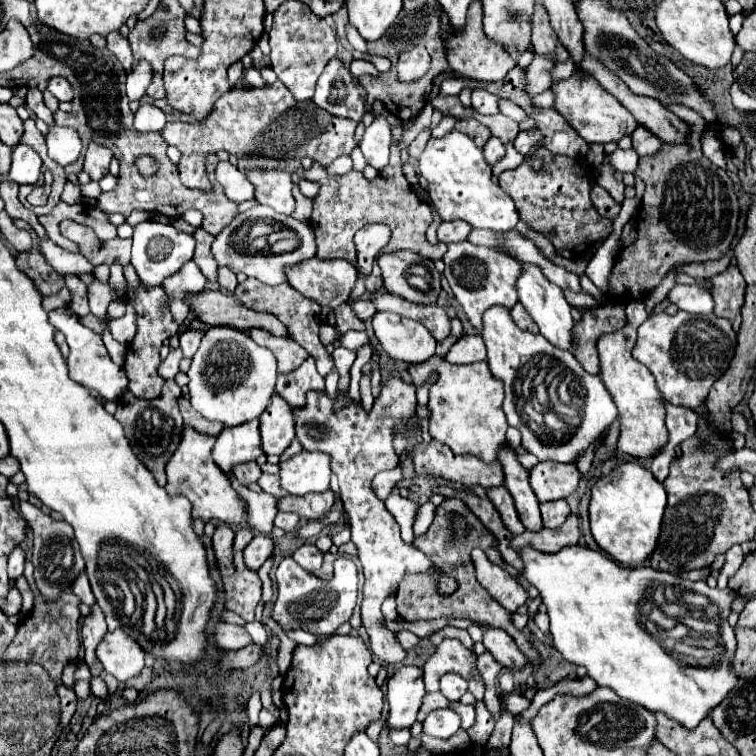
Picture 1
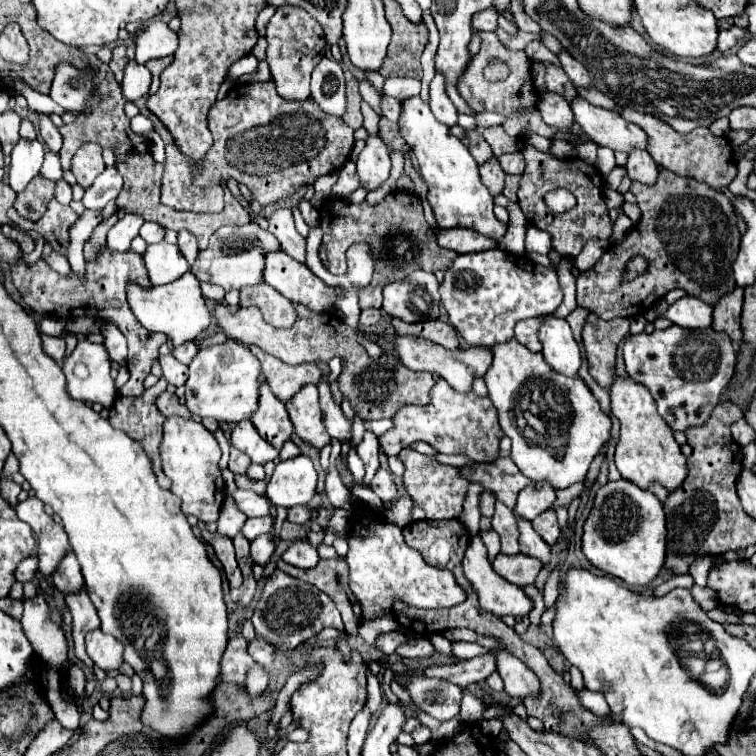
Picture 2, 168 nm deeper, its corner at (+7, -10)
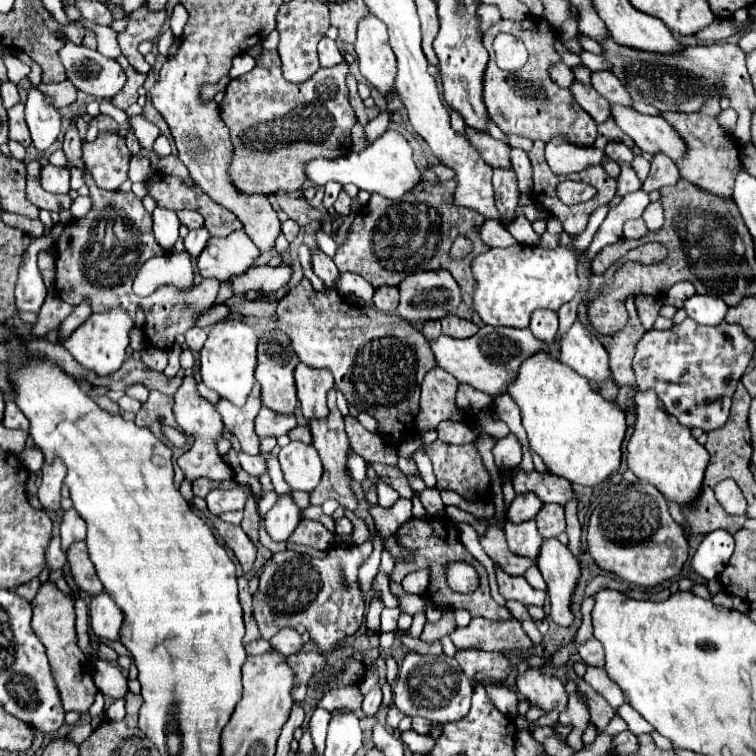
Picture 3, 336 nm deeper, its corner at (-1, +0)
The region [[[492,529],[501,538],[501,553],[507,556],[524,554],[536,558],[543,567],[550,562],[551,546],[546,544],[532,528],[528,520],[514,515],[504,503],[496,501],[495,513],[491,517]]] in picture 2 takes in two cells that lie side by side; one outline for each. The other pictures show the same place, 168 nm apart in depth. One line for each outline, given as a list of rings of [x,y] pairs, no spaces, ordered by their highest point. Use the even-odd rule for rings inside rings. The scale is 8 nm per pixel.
[[[496,501],[495,513],[491,519],[492,529],[501,538],[501,553],[507,556],[519,554],[519,527],[513,509],[508,509],[504,503]]]
[[[517,518],[517,522],[519,527],[520,553],[538,559],[543,567],[548,566],[551,546],[546,544],[539,534],[534,531],[528,520]]]

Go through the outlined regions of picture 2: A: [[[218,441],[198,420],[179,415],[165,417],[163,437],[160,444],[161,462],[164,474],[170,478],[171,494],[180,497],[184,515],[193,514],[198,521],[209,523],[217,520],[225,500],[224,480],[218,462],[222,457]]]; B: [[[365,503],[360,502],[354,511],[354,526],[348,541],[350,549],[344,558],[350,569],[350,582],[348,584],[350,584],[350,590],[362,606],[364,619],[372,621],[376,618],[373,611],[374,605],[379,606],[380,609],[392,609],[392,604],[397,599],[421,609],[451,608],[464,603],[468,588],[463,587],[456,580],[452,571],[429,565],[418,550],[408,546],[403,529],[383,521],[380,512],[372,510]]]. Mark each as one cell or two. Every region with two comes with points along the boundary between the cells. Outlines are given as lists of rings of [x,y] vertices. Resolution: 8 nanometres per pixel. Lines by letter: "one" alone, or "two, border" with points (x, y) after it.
A: one
B: one

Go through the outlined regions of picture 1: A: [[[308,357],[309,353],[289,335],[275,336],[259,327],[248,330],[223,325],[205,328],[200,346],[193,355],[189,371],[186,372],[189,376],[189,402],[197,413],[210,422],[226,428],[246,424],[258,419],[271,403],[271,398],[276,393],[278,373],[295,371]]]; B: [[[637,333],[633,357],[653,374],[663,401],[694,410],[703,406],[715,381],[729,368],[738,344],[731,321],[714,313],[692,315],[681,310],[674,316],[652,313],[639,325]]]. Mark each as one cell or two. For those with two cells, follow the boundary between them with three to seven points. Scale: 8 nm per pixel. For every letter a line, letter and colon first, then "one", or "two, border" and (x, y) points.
A: two, border (247, 330), (257, 343), (266, 347), (272, 353), (278, 372)
B: one

